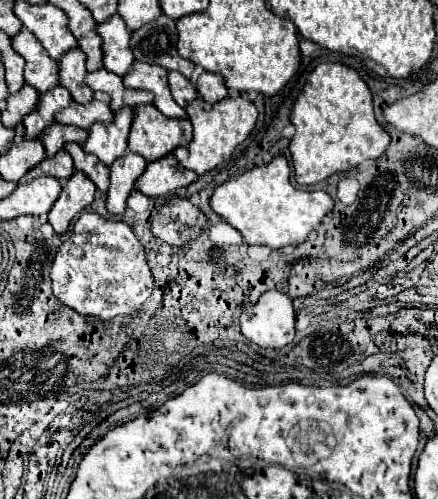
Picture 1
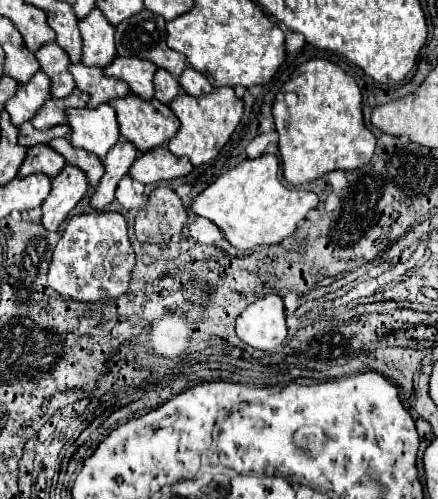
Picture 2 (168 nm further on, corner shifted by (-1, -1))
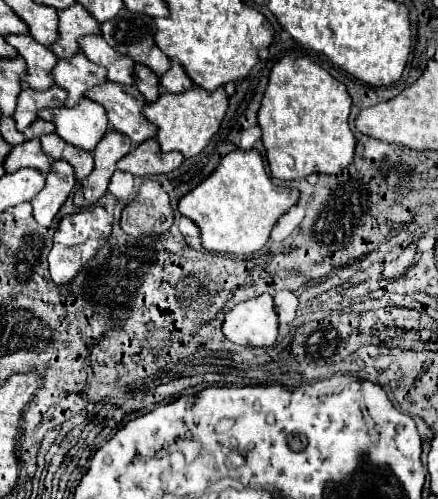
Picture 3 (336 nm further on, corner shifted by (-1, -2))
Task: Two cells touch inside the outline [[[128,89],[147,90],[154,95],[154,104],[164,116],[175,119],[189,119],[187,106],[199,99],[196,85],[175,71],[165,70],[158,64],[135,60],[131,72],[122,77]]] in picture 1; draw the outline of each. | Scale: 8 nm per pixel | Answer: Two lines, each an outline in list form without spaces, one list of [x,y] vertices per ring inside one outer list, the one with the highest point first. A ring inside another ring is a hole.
[[[135,60],[134,67],[122,77],[122,82],[128,89],[152,92],[155,99],[153,106],[167,118],[189,119],[186,109],[179,106],[172,97],[168,74],[168,70],[158,64]]]
[[[170,71],[168,80],[172,97],[182,108],[186,109],[193,100],[199,99],[196,85],[194,86],[184,75],[175,71]]]

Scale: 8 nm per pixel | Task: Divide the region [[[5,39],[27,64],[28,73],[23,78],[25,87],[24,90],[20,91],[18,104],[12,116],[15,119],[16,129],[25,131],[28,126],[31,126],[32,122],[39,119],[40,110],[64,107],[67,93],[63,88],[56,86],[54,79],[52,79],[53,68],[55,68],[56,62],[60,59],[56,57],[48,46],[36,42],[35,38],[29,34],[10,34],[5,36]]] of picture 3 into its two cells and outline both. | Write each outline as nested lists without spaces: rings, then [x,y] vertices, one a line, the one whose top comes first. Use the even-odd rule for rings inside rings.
[[[10,34],[5,39],[27,64],[28,73],[23,78],[26,87],[44,91],[55,85],[52,71],[60,59],[48,46],[36,42],[29,34]]]
[[[52,86],[49,90],[35,91],[29,87],[24,87],[20,91],[18,104],[13,119],[15,119],[16,129],[25,131],[32,122],[39,119],[39,111],[45,108],[64,107],[67,100],[66,91],[59,86]]]

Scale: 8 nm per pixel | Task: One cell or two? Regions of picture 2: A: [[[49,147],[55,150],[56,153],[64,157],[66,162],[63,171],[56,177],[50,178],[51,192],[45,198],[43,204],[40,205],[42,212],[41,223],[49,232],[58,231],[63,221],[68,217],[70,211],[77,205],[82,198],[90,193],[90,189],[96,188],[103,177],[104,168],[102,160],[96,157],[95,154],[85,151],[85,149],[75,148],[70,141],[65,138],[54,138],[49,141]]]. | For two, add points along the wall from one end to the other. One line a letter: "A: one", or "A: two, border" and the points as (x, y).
A: two, border (66, 164), (74, 164), (84, 174), (90, 188)

